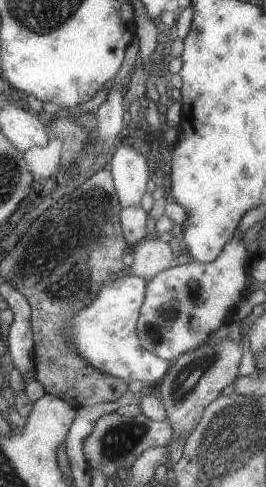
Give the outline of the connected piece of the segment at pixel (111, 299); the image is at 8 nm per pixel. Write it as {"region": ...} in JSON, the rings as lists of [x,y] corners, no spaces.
{"region":[[[122,273],[103,286],[99,296],[91,306],[81,308],[65,328],[65,336],[73,342],[83,360],[87,360],[93,368],[99,368],[105,374],[137,380],[148,387],[156,387],[165,378],[173,363],[165,360],[151,350],[147,350],[141,342],[139,321],[143,306],[147,302],[148,288],[151,280]]]}

